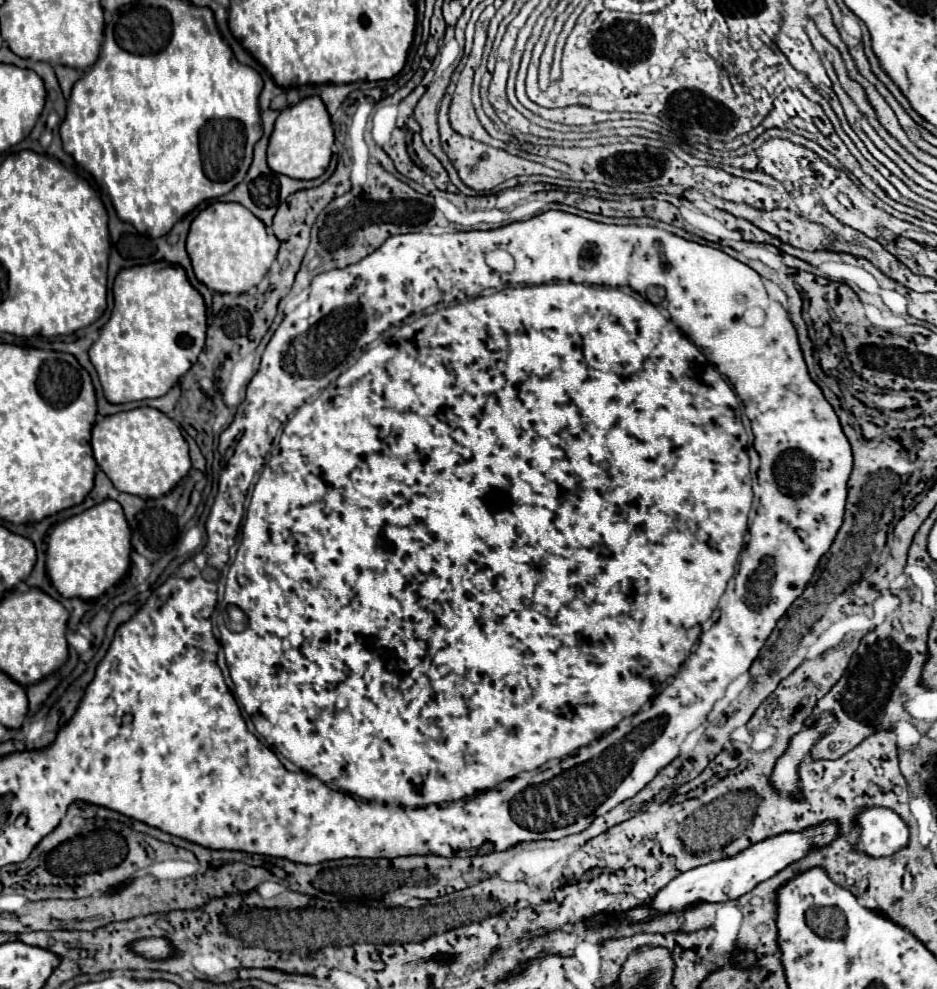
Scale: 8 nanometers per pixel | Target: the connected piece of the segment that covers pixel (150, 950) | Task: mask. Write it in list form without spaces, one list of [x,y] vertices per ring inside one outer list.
[[[141,939],[141,943],[129,943],[137,955],[145,955],[145,959],[165,959],[165,955],[173,955],[173,947],[165,943],[165,939]]]

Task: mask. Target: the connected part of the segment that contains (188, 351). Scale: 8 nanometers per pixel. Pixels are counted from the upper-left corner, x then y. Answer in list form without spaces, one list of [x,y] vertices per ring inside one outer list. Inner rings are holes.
[[[169,261],[121,269],[113,283],[113,297],[113,313],[89,349],[105,399],[127,403],[163,397],[197,363],[203,351],[205,301],[189,283],[185,269]]]

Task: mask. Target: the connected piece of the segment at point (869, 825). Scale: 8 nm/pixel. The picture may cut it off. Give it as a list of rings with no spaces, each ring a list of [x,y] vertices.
[[[865,807],[857,813],[859,839],[853,849],[869,857],[891,857],[909,843],[909,825],[887,807]]]

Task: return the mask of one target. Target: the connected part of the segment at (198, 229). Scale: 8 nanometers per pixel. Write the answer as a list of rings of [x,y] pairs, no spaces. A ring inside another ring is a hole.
[[[215,201],[207,205],[191,223],[187,253],[193,261],[195,277],[217,293],[245,293],[259,285],[277,257],[279,241],[267,233],[261,219],[239,203]]]

